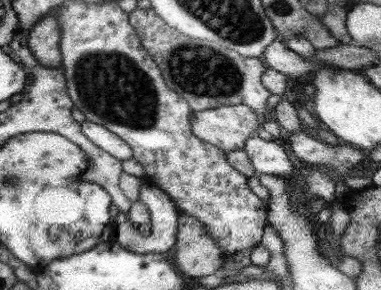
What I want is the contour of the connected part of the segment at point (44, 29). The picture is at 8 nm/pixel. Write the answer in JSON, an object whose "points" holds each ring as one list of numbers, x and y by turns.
{"points":[[45,16,38,20,28,30,28,49,42,67,59,68,61,65,60,55,60,25,55,16]]}

